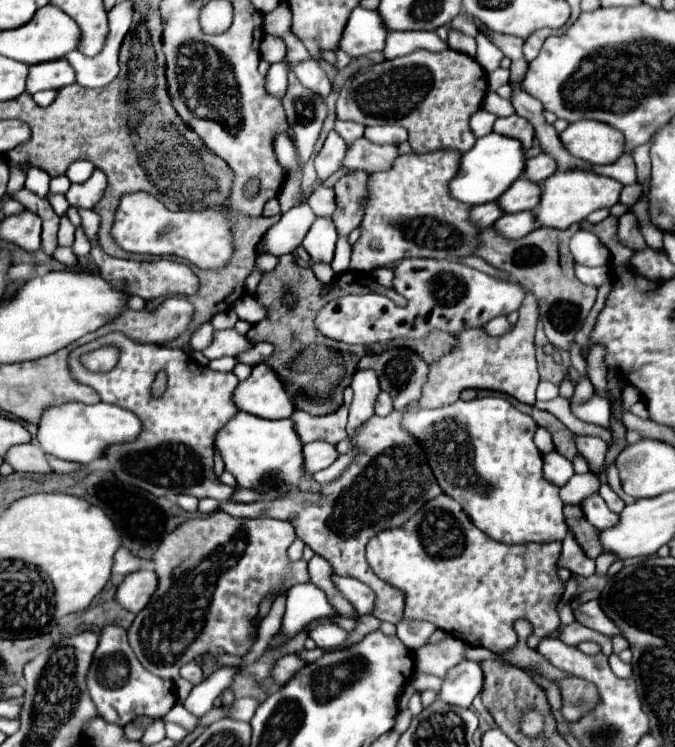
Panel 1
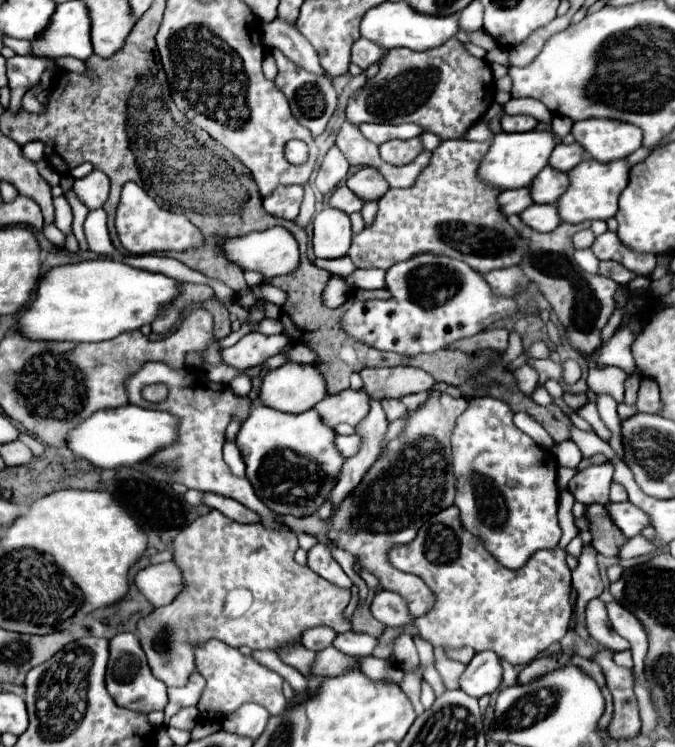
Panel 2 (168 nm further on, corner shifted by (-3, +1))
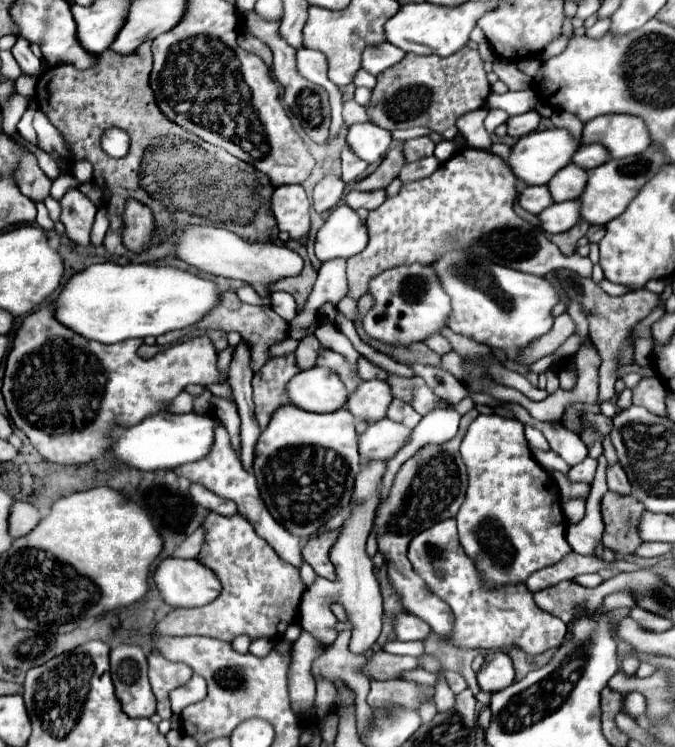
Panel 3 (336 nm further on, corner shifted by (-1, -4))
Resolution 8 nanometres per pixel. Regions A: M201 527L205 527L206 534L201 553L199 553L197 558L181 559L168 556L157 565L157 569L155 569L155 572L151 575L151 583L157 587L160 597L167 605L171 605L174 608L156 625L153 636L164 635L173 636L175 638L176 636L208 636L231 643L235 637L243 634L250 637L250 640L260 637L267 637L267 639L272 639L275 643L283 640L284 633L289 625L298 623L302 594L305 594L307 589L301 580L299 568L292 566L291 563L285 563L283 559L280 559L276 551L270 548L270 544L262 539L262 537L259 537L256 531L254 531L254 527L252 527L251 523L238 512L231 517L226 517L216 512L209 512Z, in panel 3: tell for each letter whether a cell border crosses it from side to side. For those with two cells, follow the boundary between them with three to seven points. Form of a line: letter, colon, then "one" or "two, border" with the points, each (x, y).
A: two, border (197, 557), (218, 579), (220, 584), (219, 594), (213, 600), (200, 606), (174, 608)

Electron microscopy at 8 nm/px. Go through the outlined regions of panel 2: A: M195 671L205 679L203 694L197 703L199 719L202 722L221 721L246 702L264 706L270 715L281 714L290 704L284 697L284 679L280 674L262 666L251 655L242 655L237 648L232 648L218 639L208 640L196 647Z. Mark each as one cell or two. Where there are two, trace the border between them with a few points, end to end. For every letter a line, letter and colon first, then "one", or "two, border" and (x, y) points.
A: one

